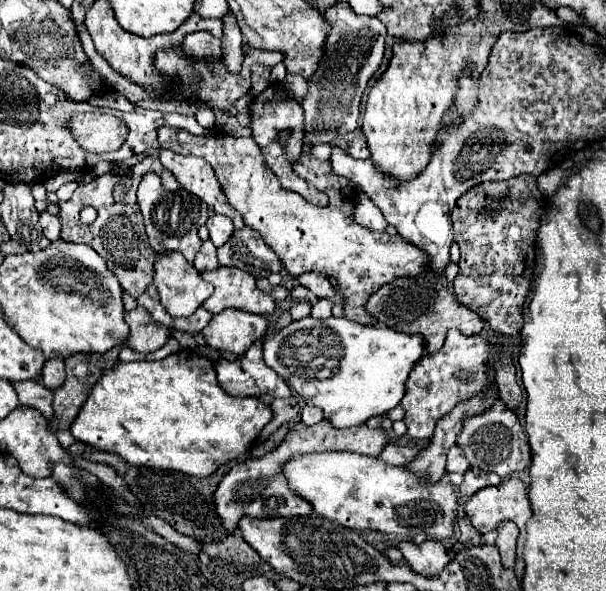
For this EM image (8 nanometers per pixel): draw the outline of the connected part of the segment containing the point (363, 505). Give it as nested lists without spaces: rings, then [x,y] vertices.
[[[349,451],[295,455],[283,471],[291,489],[311,501],[317,515],[339,521],[343,527],[393,533],[409,541],[419,533],[425,533],[427,539],[435,541],[453,537],[459,499],[455,487],[445,479],[431,483],[425,477],[413,475],[407,467],[387,465],[385,461],[379,461],[379,457]]]

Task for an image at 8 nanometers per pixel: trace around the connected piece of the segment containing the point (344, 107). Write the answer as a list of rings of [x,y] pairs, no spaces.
[[[337,3],[325,11],[325,21],[331,25],[331,33],[325,41],[323,63],[311,77],[307,95],[299,101],[303,107],[303,141],[321,139],[321,143],[337,141],[337,137],[353,133],[359,119],[359,103],[363,91],[379,69],[385,51],[385,25],[377,17],[357,15],[349,3]]]

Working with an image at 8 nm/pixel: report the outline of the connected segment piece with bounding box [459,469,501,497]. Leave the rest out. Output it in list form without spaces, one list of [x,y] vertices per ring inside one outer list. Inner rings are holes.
[[[469,469],[465,473],[465,479],[463,483],[459,485],[459,491],[465,495],[465,497],[471,497],[475,495],[479,489],[483,487],[491,487],[491,485],[499,485],[501,483],[501,477],[495,475],[495,473],[483,473],[479,469]]]

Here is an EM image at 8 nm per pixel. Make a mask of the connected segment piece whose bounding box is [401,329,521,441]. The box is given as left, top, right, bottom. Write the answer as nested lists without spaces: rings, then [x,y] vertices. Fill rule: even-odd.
[[[451,329],[447,333],[447,341],[441,351],[425,355],[411,371],[407,379],[405,397],[401,401],[401,407],[405,409],[405,425],[407,435],[411,439],[427,441],[431,439],[437,421],[447,415],[459,401],[467,401],[469,397],[475,397],[479,393],[485,393],[491,387],[497,387],[499,399],[507,403],[509,409],[517,409],[521,403],[521,387],[517,383],[515,375],[515,363],[513,353],[509,349],[501,349],[495,343],[489,343],[487,339],[479,335],[463,335],[459,329]],[[489,367],[493,367],[493,377],[489,379]]]

